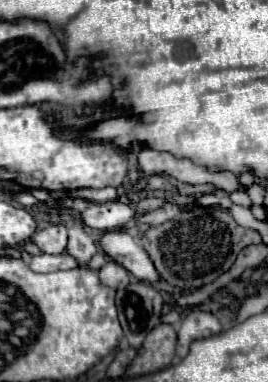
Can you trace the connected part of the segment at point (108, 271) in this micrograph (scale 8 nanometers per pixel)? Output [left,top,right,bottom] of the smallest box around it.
[99,260,131,290]

